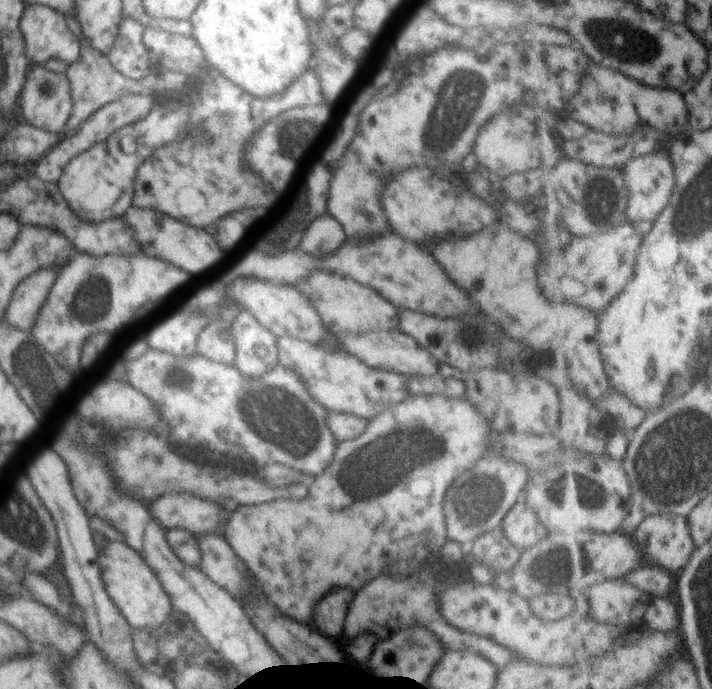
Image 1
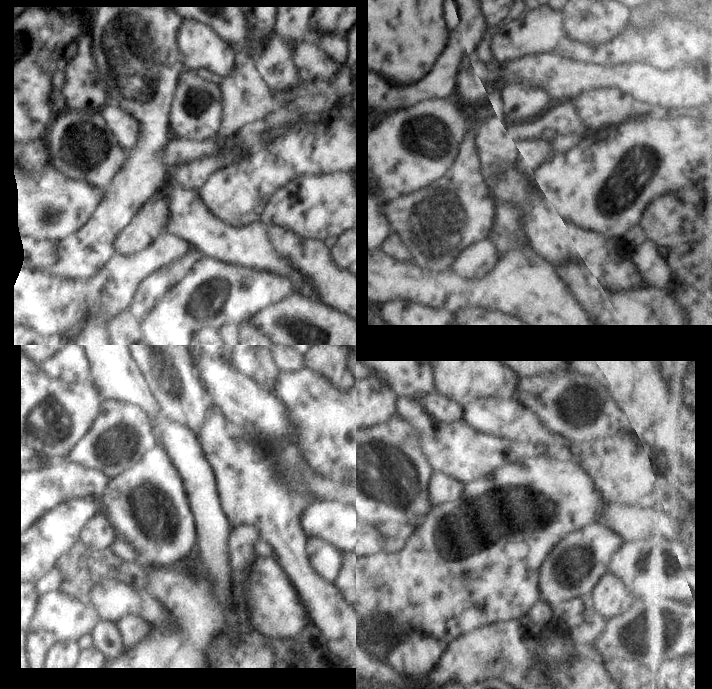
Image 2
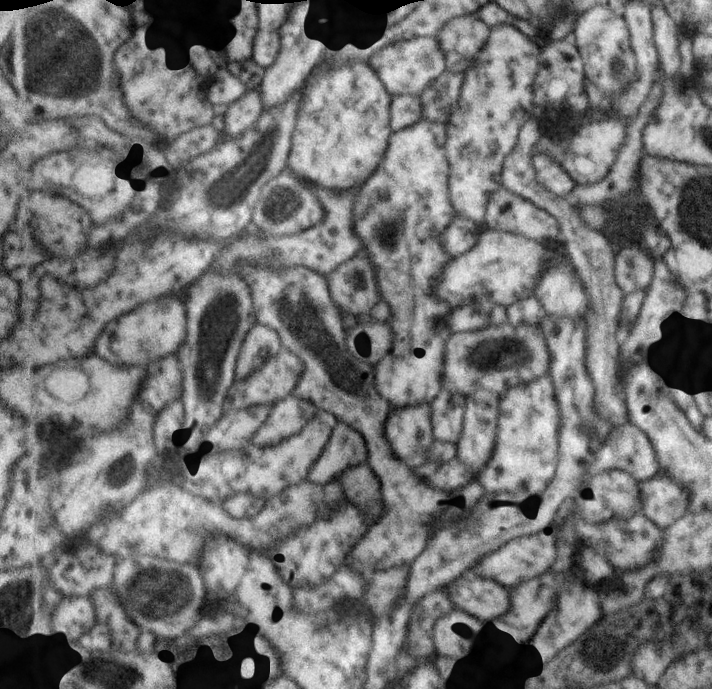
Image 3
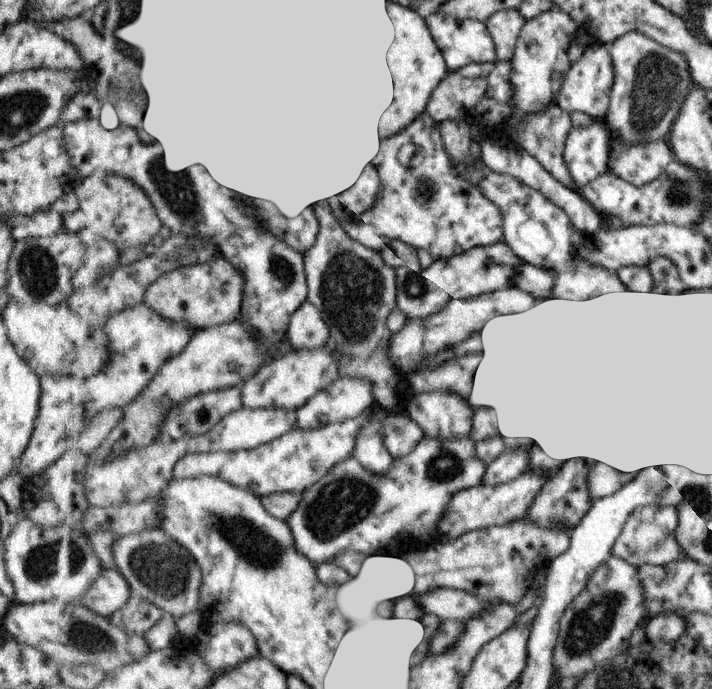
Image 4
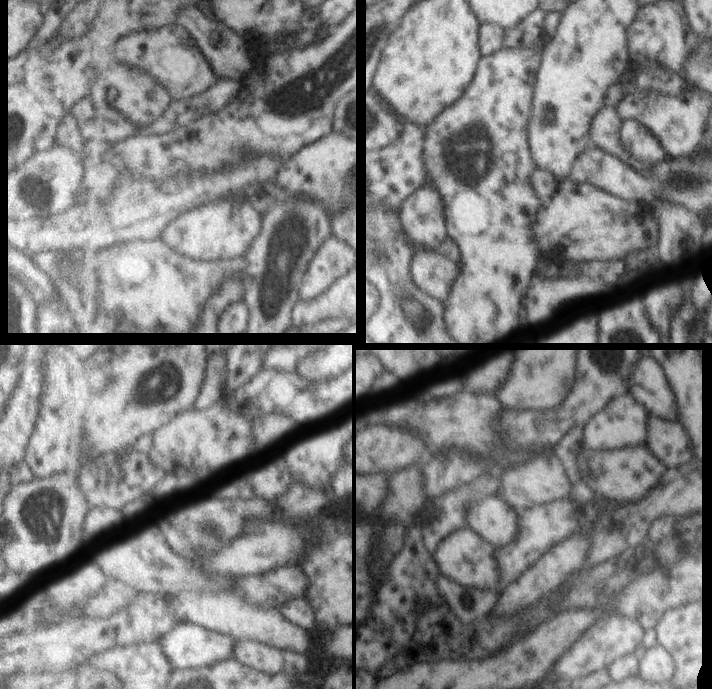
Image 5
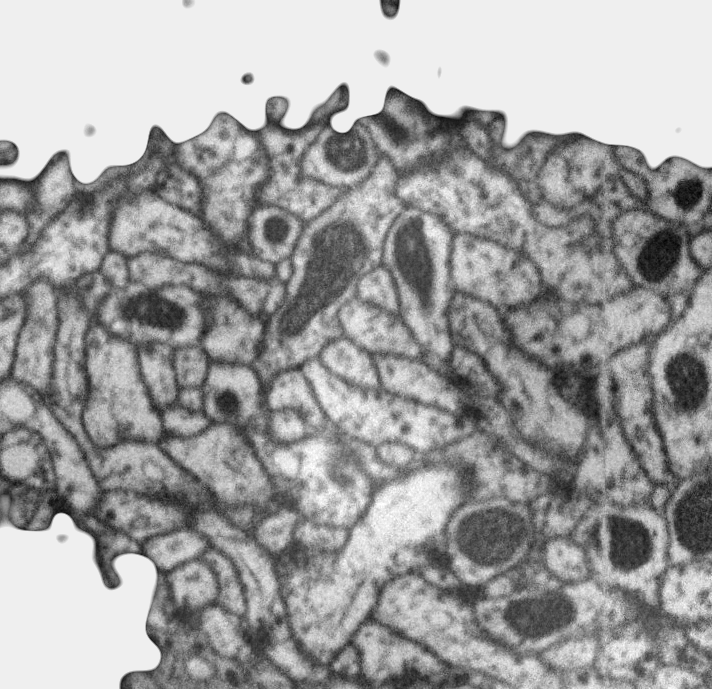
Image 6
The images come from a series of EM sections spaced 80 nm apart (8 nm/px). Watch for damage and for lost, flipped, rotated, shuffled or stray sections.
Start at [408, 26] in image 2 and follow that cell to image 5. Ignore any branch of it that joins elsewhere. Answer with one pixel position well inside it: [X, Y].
[434, 56]

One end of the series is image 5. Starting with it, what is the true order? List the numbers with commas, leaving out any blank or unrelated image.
5, 3, 6, 4, 1, 2

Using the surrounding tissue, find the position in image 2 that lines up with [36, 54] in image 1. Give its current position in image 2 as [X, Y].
[184, 66]

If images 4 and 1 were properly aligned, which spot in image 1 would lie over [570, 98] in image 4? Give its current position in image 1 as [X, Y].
[57, 50]

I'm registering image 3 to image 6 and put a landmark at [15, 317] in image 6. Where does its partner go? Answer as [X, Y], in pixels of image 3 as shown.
[619, 359]

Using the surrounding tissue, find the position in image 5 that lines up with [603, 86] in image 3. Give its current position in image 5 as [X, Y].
[699, 48]

